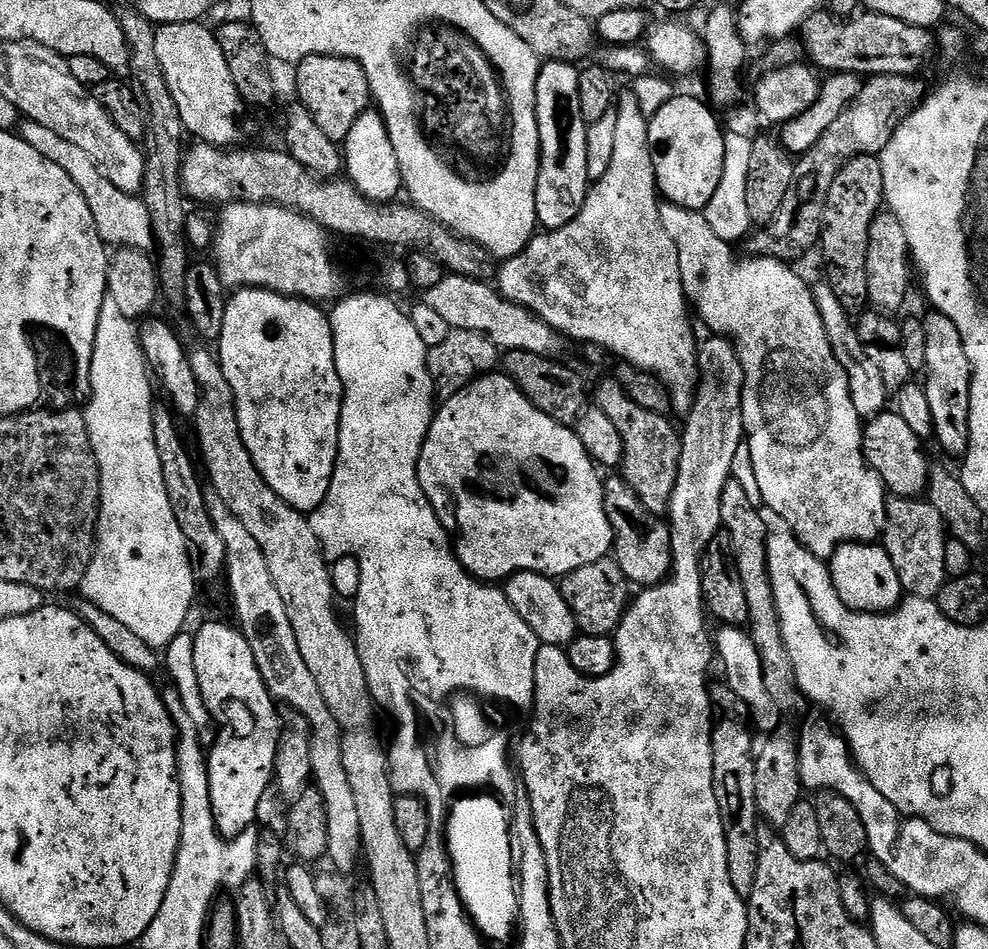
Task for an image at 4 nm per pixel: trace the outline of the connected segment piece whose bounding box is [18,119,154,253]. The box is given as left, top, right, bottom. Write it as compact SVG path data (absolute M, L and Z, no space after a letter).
M25 119L19 125L18 136L26 142L30 150L34 150L45 162L57 164L60 171L68 176L68 180L74 182L78 195L82 197L86 206L90 206L94 226L105 245L116 250L133 248L134 251L145 253L153 247L150 210L143 199L139 195L118 190L114 182L104 177L104 173L96 167L96 163L92 161L90 154L86 154L86 150L74 146L74 142L66 142L66 138L54 134L54 130L30 119Z

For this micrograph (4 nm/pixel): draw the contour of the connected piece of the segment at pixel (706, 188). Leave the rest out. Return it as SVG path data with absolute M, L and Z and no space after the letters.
M673 95L648 122L648 141L650 142L650 158L654 162L654 174L659 195L669 204L677 204L680 208L688 208L692 212L704 209L714 198L714 190L726 176L726 161L730 151L729 145L724 145L725 129L716 121L713 109L707 103L695 100L692 96Z

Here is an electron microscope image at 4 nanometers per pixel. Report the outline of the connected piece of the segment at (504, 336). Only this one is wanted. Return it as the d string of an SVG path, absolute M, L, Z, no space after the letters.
M445 275L438 286L425 291L422 303L436 311L444 321L458 330L474 330L490 338L501 350L526 350L539 356L559 357L566 343L565 337L551 328L542 318L535 316L521 304L510 302L495 287L484 280L472 280L468 276Z

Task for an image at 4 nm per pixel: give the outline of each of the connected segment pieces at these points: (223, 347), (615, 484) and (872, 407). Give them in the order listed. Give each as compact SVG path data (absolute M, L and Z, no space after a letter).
M241 288L231 293L226 306L226 322L218 341L218 359L236 399L242 442L266 478L266 486L299 512L311 514L330 490L338 458L340 415L344 387L334 362L334 338L329 313L311 300L283 296L265 288Z
M612 474L603 481L604 486L604 509L608 515L608 521L612 527L612 552L618 566L621 567L622 574L633 585L640 584L641 589L651 588L652 585L668 579L672 572L672 530L671 527L661 517L656 516L646 506L642 506L642 498L630 490L630 486L625 482L623 475Z
M827 282L815 285L812 297L818 306L818 314L822 314L822 326L826 326L826 338L830 338L834 358L838 358L842 370L846 370L846 378L850 382L850 398L854 398L854 410L858 410L861 421L864 422L881 416L889 407L890 393L886 382L882 382L882 374L874 367L874 362L870 362L866 350L862 350L862 342L858 342L853 317L842 306L842 302L838 302L838 297Z

